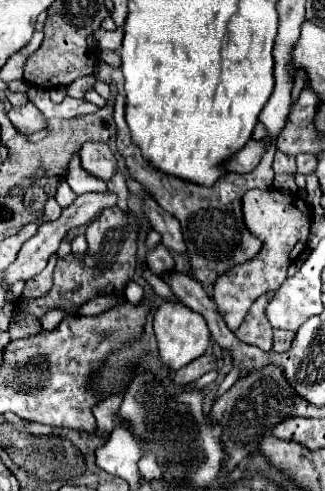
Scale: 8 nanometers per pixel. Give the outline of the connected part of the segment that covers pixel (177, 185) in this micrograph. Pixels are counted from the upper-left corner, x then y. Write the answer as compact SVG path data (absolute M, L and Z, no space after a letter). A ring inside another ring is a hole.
M118 92L114 98L114 120L116 120L116 128L118 128L118 134L116 134L118 152L122 154L122 158L126 162L126 170L128 170L130 178L134 178L144 188L148 188L148 192L154 196L154 200L160 204L160 208L168 210L176 220L180 220L184 242L188 248L186 254L190 258L192 274L198 282L214 284L222 274L226 274L234 266L244 264L244 262L252 260L254 256L258 256L258 252L262 250L262 240L252 236L242 220L242 196L248 188L267 190L273 185L272 158L276 152L276 144L270 140L268 130L262 122L256 124L252 138L260 140L260 142L268 142L268 150L264 152L264 156L262 156L260 164L254 168L254 172L228 174L228 176L222 176L212 188L204 188L204 186L196 186L192 182L182 182L180 178L168 176L168 174L162 174L162 172L154 170L148 162L144 162L138 146L132 144L132 140L130 140L128 124L124 118L124 94L122 92ZM228 230L236 230L236 232L228 232ZM228 234L230 234L230 238L226 238ZM224 240L230 240L230 242L224 242Z

